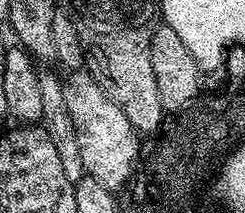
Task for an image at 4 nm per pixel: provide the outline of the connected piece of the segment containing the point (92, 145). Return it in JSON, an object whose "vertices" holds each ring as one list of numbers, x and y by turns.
{"vertices":[[70,73,63,83,63,99,67,102,71,120,77,129,85,174,99,180,103,188,114,192,120,191,135,174,139,153,138,135,127,120,127,116,123,116,123,108,119,108,119,104,109,99,107,92,103,92,103,88,92,73]]}

